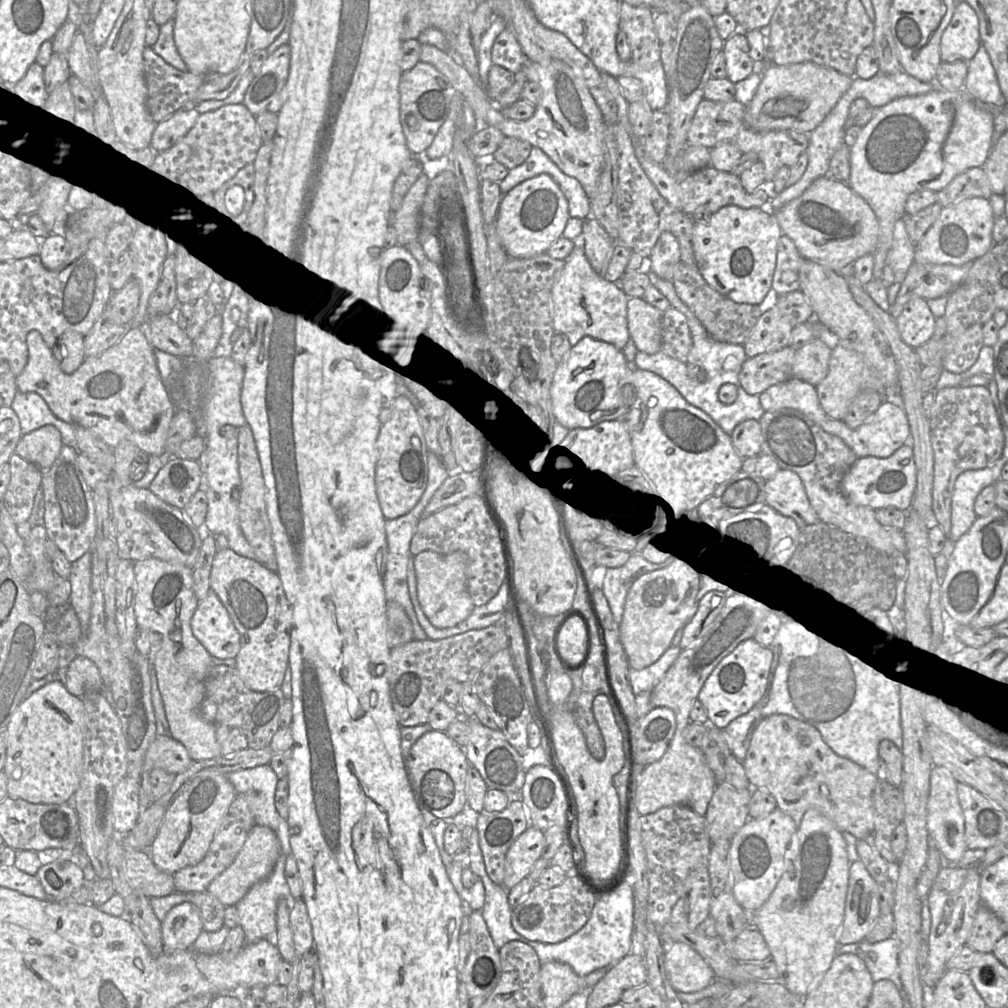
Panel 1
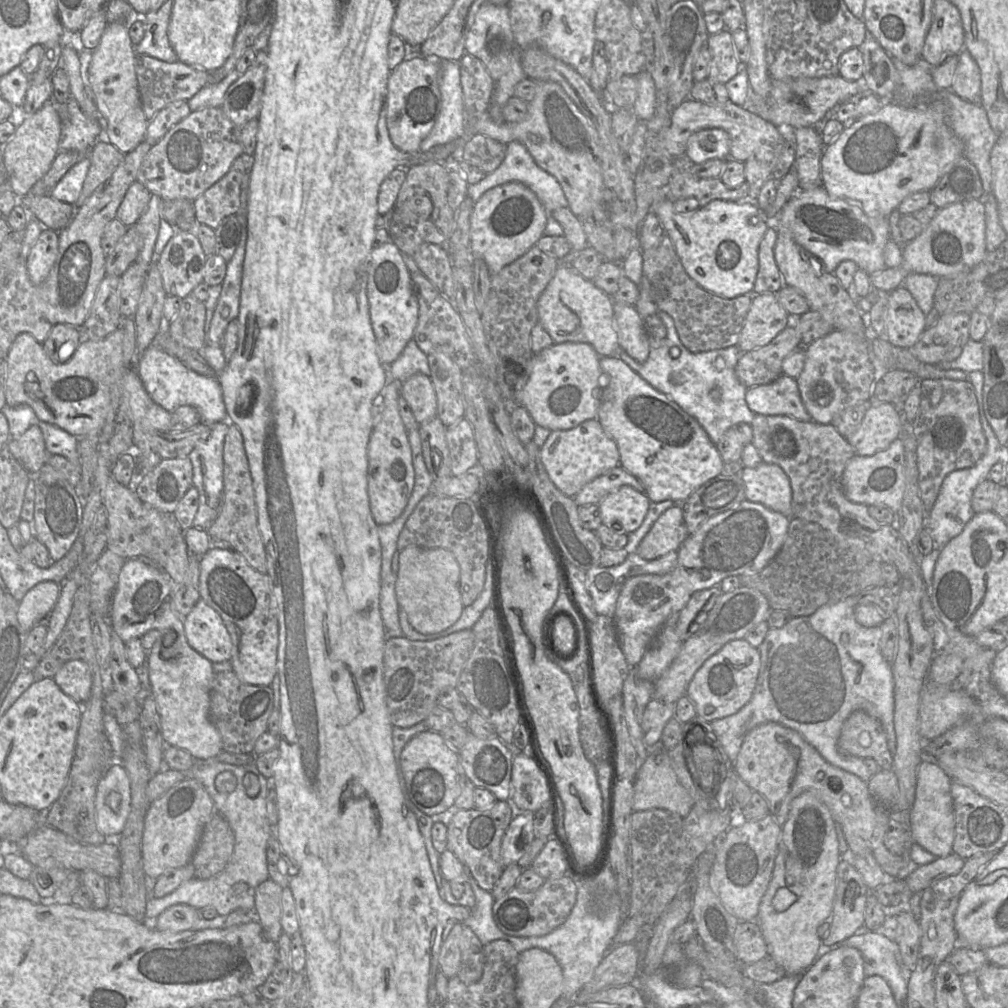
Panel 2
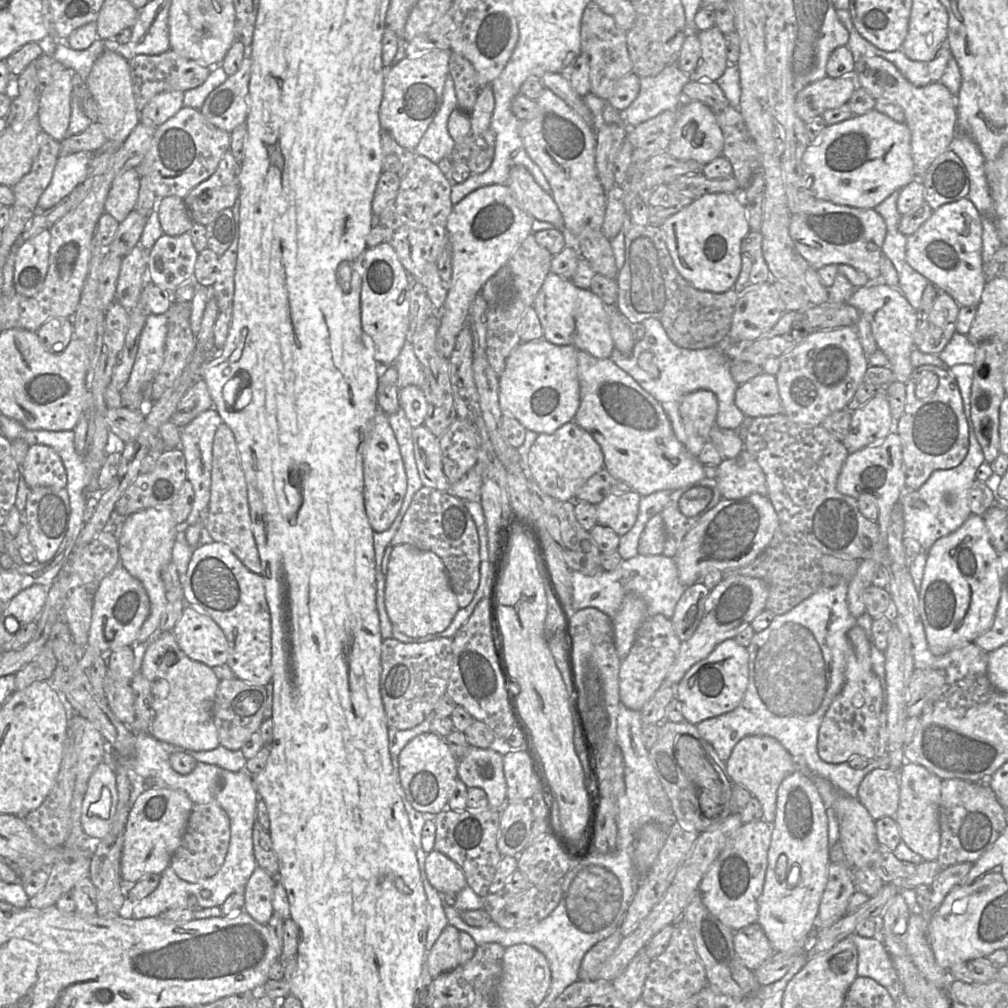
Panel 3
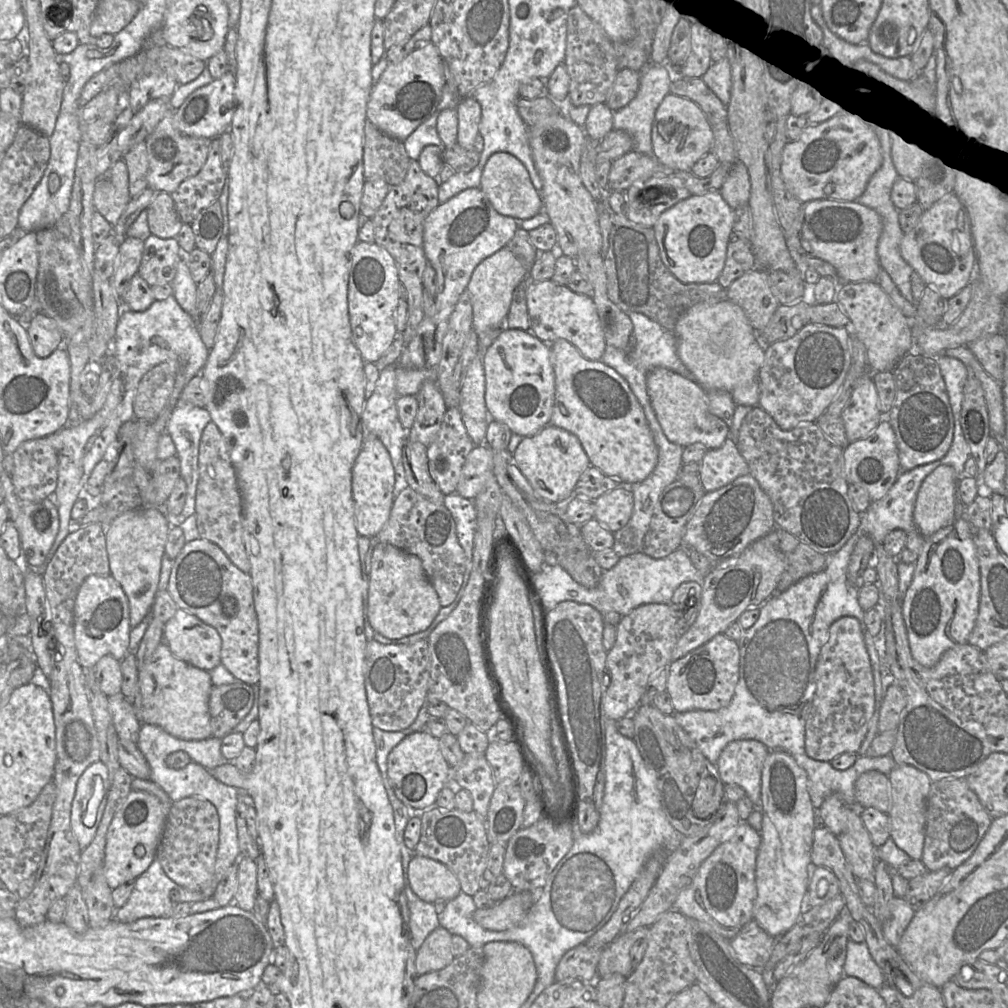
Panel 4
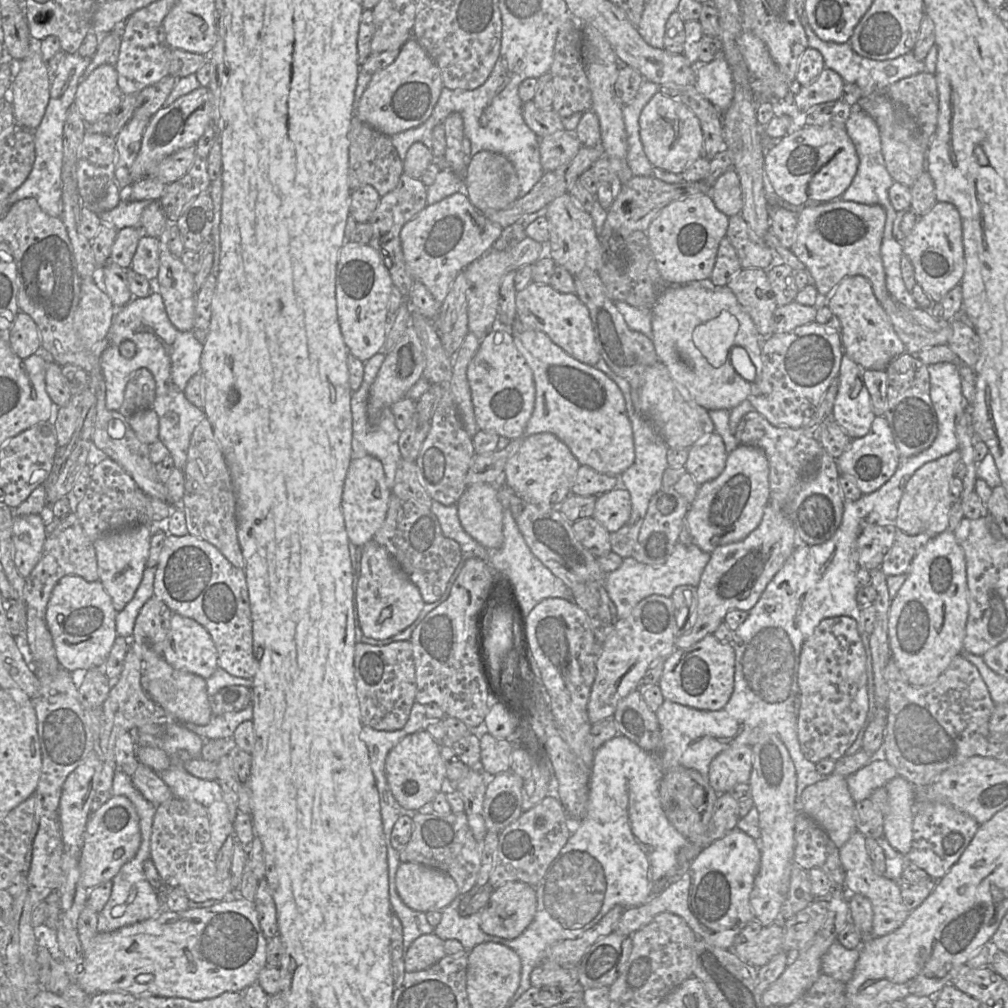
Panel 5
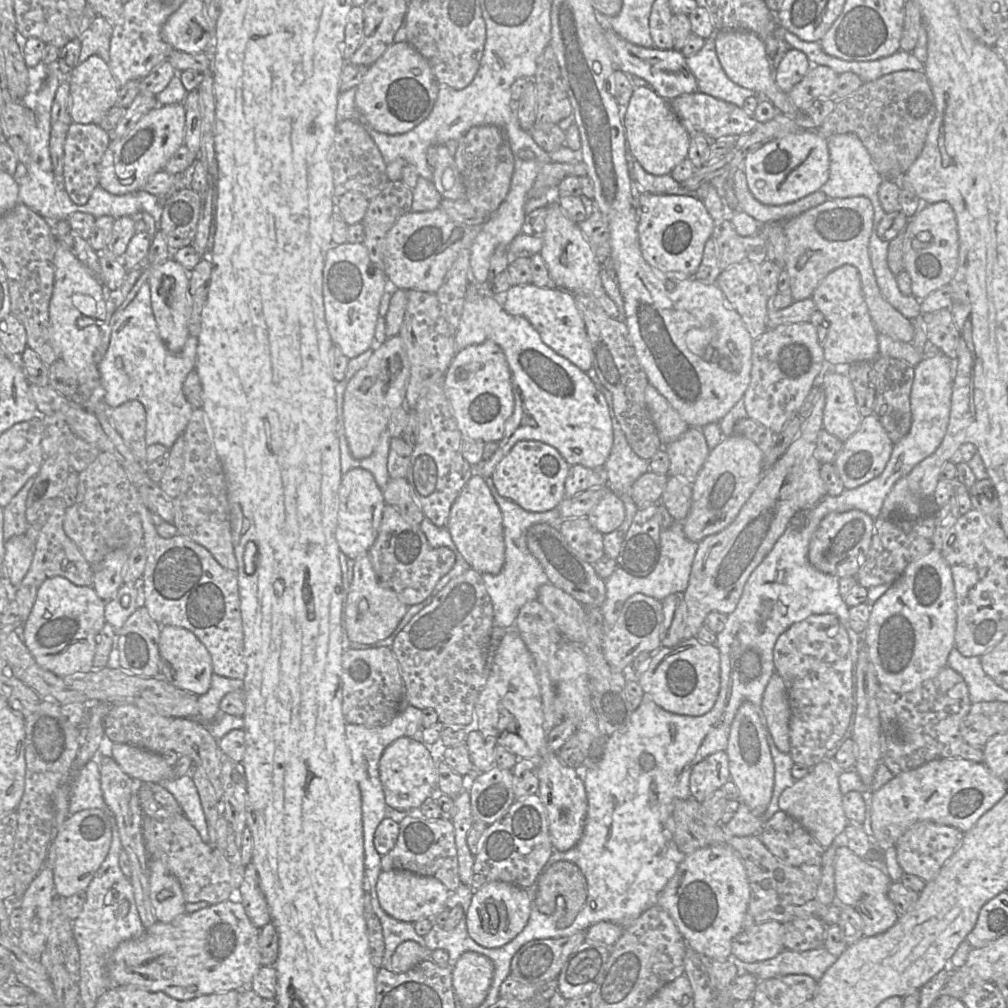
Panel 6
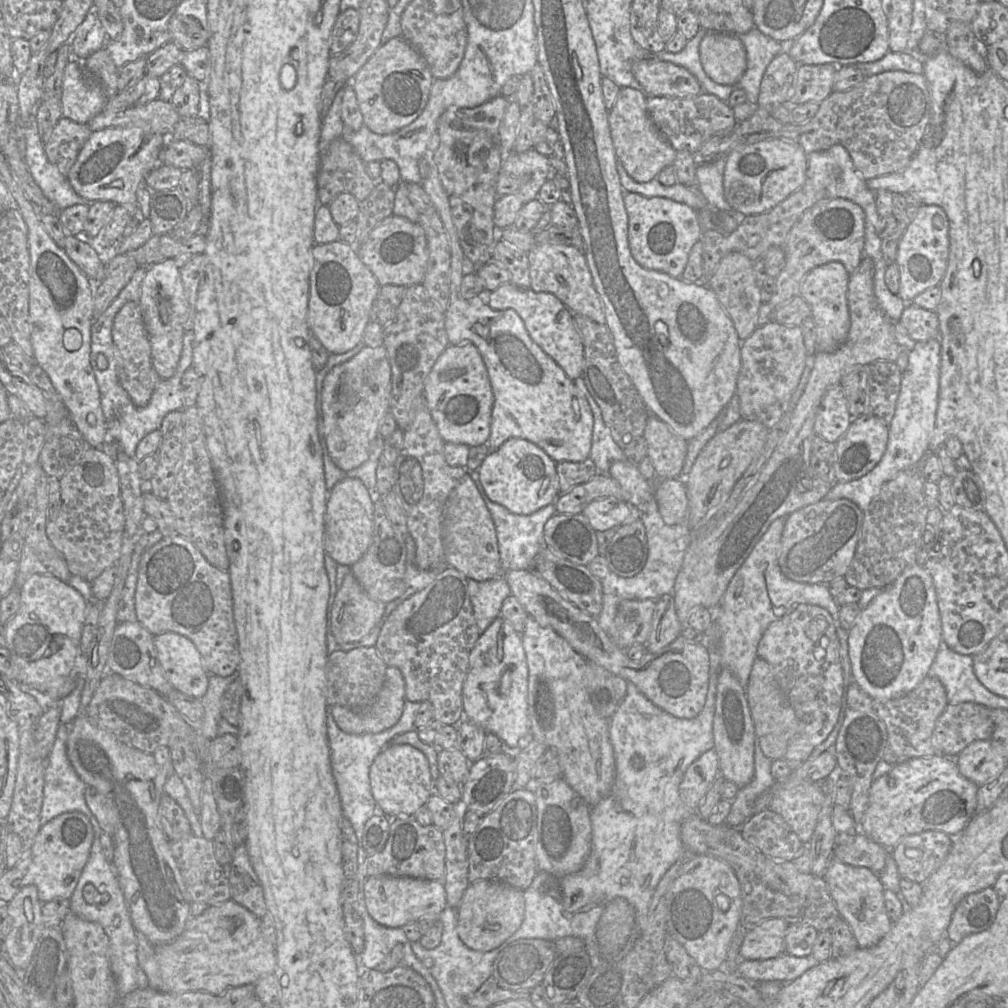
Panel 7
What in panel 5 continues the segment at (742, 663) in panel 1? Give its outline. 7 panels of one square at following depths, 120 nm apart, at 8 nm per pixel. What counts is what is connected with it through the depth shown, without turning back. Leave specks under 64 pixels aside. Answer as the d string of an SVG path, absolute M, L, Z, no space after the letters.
M713 634L692 646L675 648L663 660L663 672L658 683L666 700L705 711L722 709L734 689L735 652L729 642L721 642Z

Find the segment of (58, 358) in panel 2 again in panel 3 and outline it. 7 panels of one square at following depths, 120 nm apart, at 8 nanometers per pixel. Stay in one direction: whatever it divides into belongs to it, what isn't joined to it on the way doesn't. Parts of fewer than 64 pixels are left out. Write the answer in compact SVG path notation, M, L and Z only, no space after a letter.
M71 318L49 319L35 333L44 349L55 355L62 353L74 338Z

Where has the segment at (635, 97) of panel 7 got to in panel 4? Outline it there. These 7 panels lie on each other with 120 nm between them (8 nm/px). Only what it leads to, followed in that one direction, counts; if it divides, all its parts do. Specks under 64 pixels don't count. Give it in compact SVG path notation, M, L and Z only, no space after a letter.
M668 94L658 106L651 132L652 154L664 166L675 171L690 171L713 147L713 131L701 110L693 101Z

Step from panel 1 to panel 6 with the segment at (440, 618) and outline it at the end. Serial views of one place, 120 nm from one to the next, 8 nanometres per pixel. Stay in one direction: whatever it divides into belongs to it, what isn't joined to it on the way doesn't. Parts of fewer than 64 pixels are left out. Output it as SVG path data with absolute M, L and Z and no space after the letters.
M368 554L358 557L353 564L353 578L346 593L343 626L350 642L374 644L391 636L407 612L407 605L398 594L380 583Z

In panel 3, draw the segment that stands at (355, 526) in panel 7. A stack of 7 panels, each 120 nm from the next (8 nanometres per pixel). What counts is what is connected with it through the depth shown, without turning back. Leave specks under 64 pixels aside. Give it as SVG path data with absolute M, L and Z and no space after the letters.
M377 409L375 418L369 423L369 434L363 448L363 501L369 524L374 532L390 527L401 507L407 490L407 476L388 415Z

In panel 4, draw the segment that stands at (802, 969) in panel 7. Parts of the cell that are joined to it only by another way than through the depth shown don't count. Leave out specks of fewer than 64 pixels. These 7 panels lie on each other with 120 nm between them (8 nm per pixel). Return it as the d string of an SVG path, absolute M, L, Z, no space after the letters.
M848 941L843 972L845 976L856 977L875 989L886 984L885 976L871 956L865 941Z

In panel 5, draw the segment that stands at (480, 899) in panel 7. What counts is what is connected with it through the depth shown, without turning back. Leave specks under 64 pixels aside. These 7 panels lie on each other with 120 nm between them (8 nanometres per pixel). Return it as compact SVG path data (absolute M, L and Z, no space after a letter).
M508 882L493 890L488 903L479 911L480 928L486 934L514 939L531 924L536 913L535 888L524 882Z

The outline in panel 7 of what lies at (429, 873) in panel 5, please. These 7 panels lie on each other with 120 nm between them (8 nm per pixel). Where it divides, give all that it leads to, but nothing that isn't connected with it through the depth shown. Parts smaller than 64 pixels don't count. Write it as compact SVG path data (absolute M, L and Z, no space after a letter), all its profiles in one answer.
M399 876L368 877L362 887L366 910L378 924L389 928L402 928L421 919L439 917L446 905L446 892L442 882Z

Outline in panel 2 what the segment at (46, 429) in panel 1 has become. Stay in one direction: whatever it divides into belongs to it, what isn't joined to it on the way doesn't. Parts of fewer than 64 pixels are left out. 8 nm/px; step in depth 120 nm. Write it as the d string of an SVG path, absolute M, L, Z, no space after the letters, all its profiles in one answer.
M31 426L19 437L10 438L7 446L13 457L32 475L41 471L50 456L38 426Z

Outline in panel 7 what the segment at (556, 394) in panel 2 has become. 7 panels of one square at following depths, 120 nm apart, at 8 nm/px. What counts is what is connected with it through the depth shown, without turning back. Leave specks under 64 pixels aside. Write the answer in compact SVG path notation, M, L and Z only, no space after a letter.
M472 343L449 345L443 351L427 377L424 396L445 443L465 444L469 447L487 443L494 396L483 358Z

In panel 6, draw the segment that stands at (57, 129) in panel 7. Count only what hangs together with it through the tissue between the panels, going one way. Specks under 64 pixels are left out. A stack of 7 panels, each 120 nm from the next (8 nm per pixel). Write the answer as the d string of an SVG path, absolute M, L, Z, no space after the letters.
M72 122L64 143L64 184L71 200L78 205L88 202L93 190L99 186L99 166L112 140L112 133L99 124Z

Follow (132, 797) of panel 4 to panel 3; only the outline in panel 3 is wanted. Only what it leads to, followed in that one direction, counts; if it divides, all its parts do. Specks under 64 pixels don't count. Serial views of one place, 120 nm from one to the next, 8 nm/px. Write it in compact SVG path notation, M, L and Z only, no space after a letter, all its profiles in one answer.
M150 788L135 800L125 825L120 862L123 882L134 884L143 877L161 874L170 866L171 858L180 846L194 803L186 793L172 788Z

